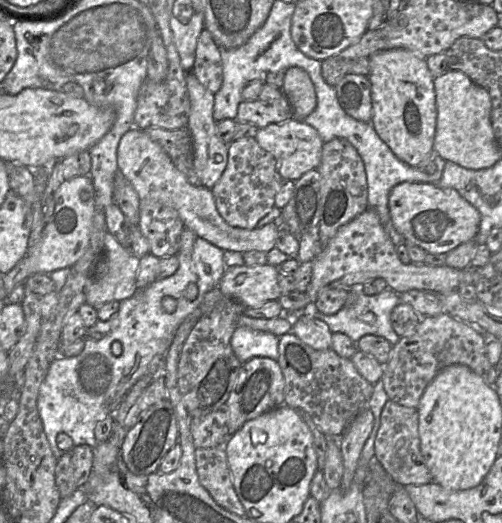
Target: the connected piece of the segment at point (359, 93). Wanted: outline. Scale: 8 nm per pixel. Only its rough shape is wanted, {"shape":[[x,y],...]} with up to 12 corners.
{"shape":[[348,73],[335,88],[349,116],[371,123],[368,76]]}

